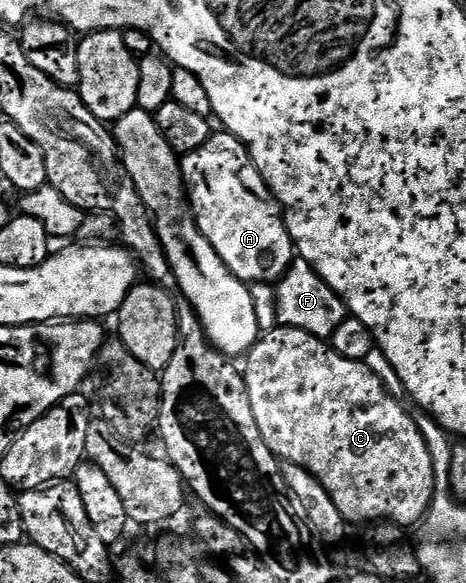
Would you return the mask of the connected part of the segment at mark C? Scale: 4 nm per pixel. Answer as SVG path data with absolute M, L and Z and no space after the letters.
M275 327L270 333L262 333L258 341L250 348L250 352L245 354L246 369L244 365L244 376L246 378L246 390L248 391L248 403L252 403L252 415L256 415L256 427L260 427L260 435L264 443L274 452L279 462L291 461L300 467L304 467L332 495L332 503L336 503L336 508L340 515L351 526L367 523L389 523L403 527L417 526L425 517L430 505L434 501L434 464L432 455L428 451L428 443L424 435L418 430L417 420L398 402L399 398L386 390L386 384L367 367L365 361L353 361L344 359L332 348L323 338L308 335L308 331L303 329L288 329L285 327Z

